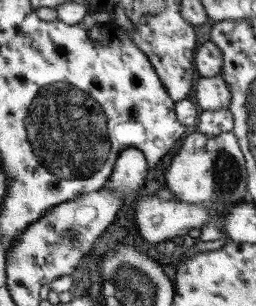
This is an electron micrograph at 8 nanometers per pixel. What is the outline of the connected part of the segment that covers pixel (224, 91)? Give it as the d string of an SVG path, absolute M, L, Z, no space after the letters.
M222 74L199 77L195 86L195 100L201 112L230 108L232 89Z

